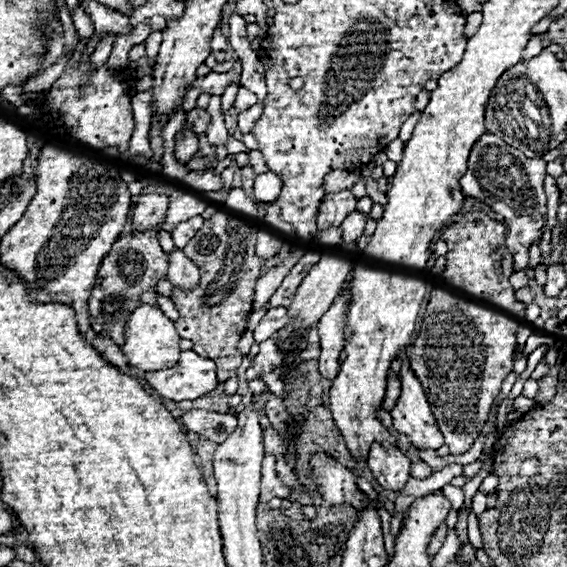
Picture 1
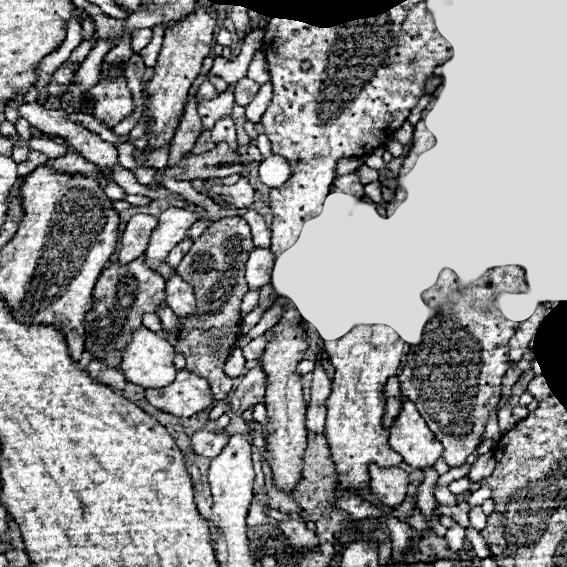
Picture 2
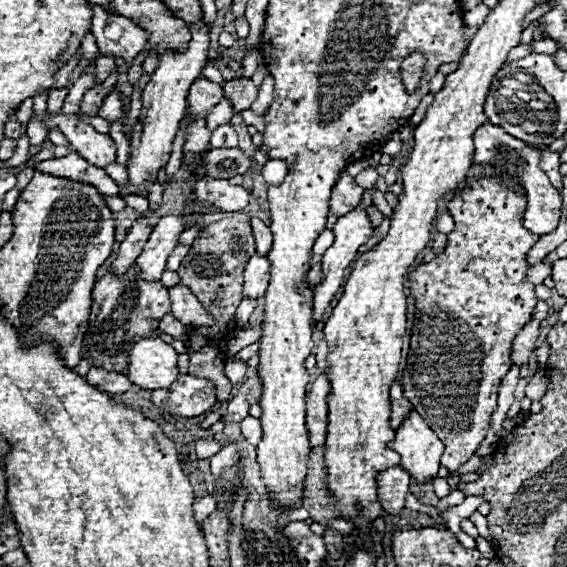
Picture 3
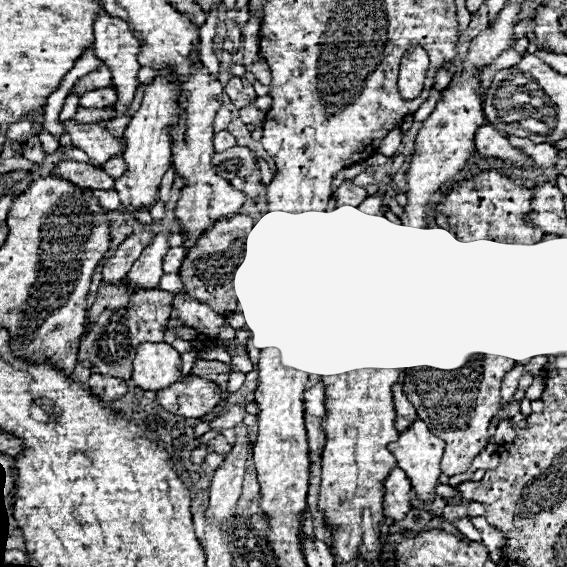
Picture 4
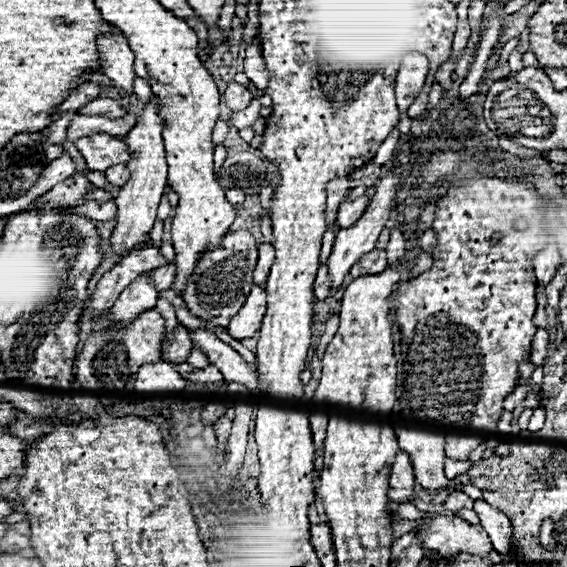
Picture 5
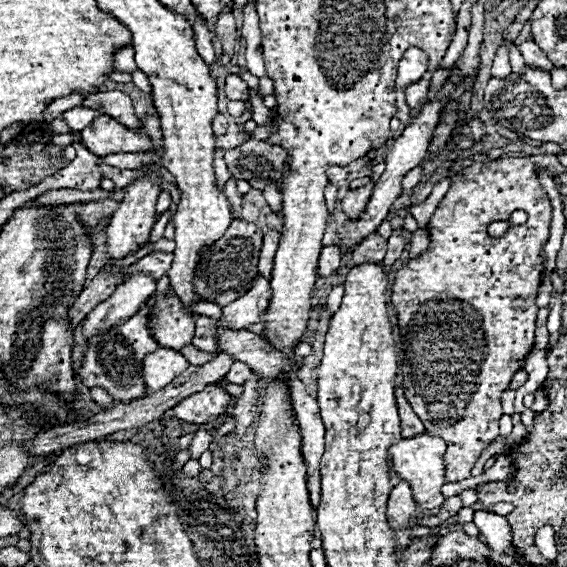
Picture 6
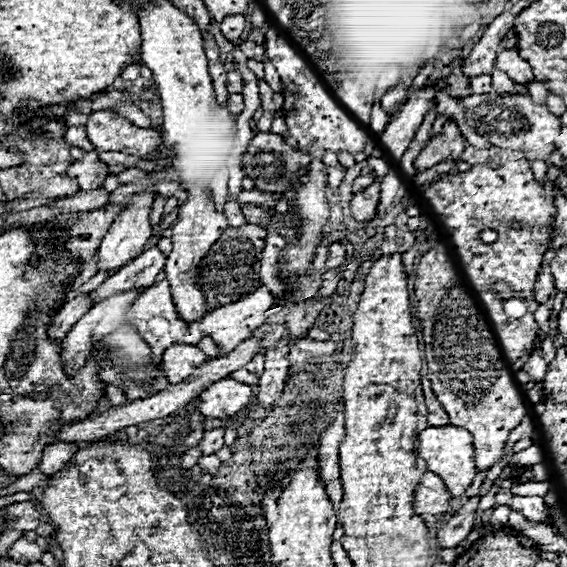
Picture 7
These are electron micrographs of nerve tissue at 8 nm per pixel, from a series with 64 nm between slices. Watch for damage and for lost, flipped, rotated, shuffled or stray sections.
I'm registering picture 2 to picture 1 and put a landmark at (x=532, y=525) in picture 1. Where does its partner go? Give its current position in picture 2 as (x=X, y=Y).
(x=530, y=530)

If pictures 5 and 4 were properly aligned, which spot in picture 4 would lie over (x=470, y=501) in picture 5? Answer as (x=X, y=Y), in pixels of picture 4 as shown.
(x=468, y=515)

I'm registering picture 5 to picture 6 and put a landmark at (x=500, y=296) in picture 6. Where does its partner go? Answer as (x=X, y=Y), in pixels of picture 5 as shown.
(x=498, y=311)

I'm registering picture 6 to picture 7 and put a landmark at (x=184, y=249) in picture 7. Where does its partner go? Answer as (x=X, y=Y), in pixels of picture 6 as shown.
(x=187, y=249)

